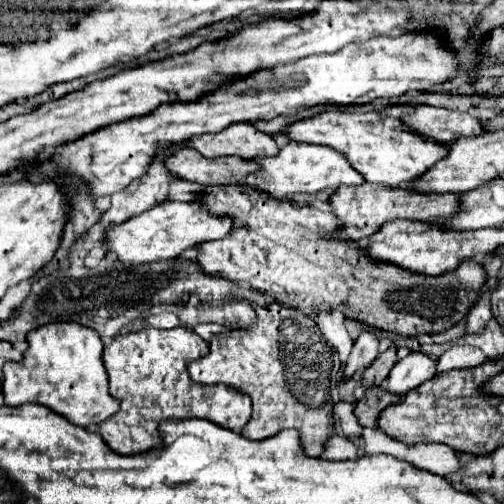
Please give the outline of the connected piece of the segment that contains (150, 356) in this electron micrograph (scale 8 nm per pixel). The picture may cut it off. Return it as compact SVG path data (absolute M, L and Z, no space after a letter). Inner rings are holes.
M144 327L134 333L118 335L108 347L104 347L102 361L104 361L104 367L108 373L110 395L120 401L120 411L116 415L112 415L110 419L106 419L104 423L100 423L100 437L106 441L106 445L120 455L146 453L150 447L160 445L158 425L164 419L200 417L200 419L208 419L208 421L238 433L250 419L250 413L252 413L250 397L224 384L202 385L202 383L196 383L188 375L188 369L186 369L188 361L204 357L206 353L208 353L208 343L186 327L174 327L174 329Z

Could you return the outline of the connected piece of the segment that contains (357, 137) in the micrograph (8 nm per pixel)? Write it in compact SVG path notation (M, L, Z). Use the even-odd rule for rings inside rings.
M326 111L318 117L310 117L304 121L296 121L292 129L288 129L288 137L302 143L326 145L348 157L352 167L364 175L366 181L400 187L422 177L436 161L448 155L448 145L432 141L430 137L418 135L406 127L406 131L398 129L406 127L402 119L380 117L380 113L344 113L344 111Z

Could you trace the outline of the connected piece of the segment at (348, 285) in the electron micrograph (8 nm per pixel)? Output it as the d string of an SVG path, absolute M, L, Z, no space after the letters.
M244 185L206 187L206 191L200 195L200 201L202 201L206 207L210 207L214 213L228 213L228 215L234 217L234 229L232 229L224 239L220 239L220 241L208 241L208 243L204 243L204 245L198 247L200 253L198 253L196 261L200 261L202 269L204 269L206 273L210 273L210 275L220 275L220 277L226 277L226 279L230 279L230 281L246 281L246 283L250 283L254 289L258 289L260 293L266 293L266 295L274 297L280 305L290 305L290 307L302 311L302 313L308 315L308 317L312 317L312 315L316 315L316 313L320 313L320 311L340 311L340 313L342 313L344 317L348 317L348 319L360 321L360 323L370 325L370 327L376 327L376 329L380 329L380 331L398 333L398 335L402 335L402 337L416 337L416 335L420 335L420 333L440 333L440 331L444 331L444 329L454 327L454 325L458 323L458 319L462 319L462 317L468 315L468 311L472 309L472 305L478 301L478 293L480 293L480 289L482 289L482 285L484 285L484 269L482 269L478 263L474 263L474 261L464 261L464 265L458 265L458 269L454 269L452 273L444 273L444 275L436 275L436 277L432 277L432 275L422 275L422 273L410 273L410 271L400 269L400 267L396 267L396 265L392 265L392 263L378 261L378 259L370 257L364 249L360 249L360 245L358 245L356 241L344 241L344 239L334 239L334 237L332 237L332 233L342 227L340 219L338 219L334 213L330 213L330 211L320 211L320 209L314 209L314 207L294 207L290 201L272 199L272 195L268 195L268 193L258 193L258 191L254 191L252 187L248 187L248 185L246 185L246 187L244 187Z

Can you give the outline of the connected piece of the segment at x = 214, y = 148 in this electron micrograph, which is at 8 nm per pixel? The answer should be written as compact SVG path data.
M232 125L224 133L208 133L204 137L192 137L190 147L200 151L204 157L214 159L222 155L236 155L242 159L256 159L266 155L276 155L280 149L274 137L258 131L254 125Z

